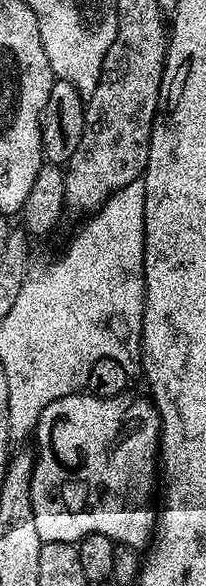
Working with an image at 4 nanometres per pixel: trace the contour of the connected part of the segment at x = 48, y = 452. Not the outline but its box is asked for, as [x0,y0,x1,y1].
[32,394,162,550]

